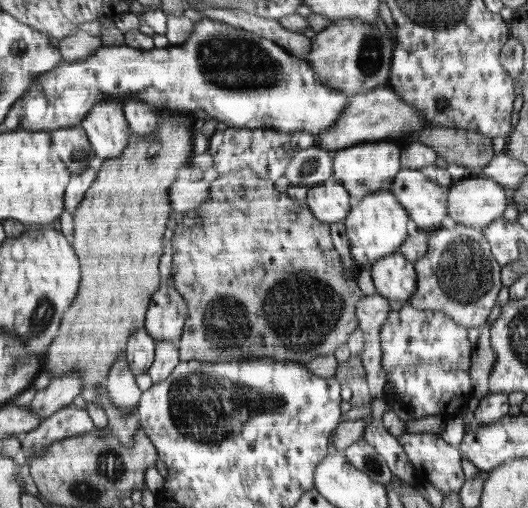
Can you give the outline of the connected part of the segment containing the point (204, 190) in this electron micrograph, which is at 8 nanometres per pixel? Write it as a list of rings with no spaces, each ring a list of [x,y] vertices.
[[[185,165],[179,169],[177,178],[169,187],[170,206],[175,212],[194,212],[205,199],[209,199],[211,184],[201,179],[191,180],[191,166]]]

